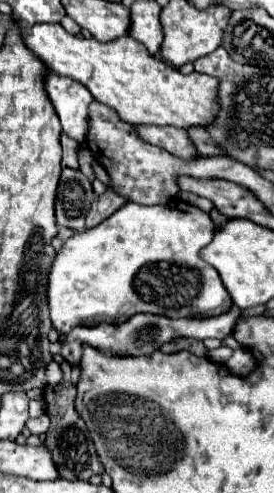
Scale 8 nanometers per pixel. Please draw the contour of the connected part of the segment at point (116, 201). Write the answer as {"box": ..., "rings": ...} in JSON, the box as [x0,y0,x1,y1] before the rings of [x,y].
{"box":[85,187,127,229],"rings":[[[109,187],[107,193],[99,195],[95,199],[95,203],[91,205],[89,213],[87,213],[87,221],[85,221],[85,227],[91,229],[91,227],[97,227],[101,221],[105,221],[113,211],[117,211],[123,203],[127,203],[121,195],[115,195],[115,191]]]}

